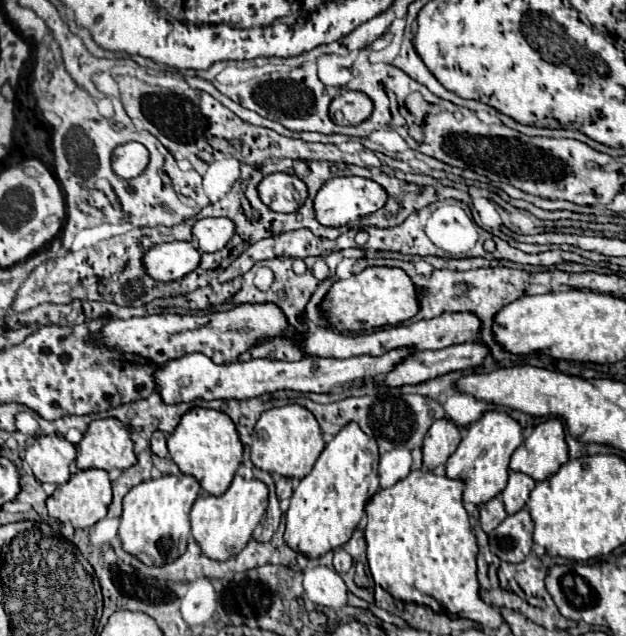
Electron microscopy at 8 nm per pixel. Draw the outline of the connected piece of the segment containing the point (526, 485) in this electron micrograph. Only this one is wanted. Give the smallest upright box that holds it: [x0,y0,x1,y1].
[501,473,535,515]

